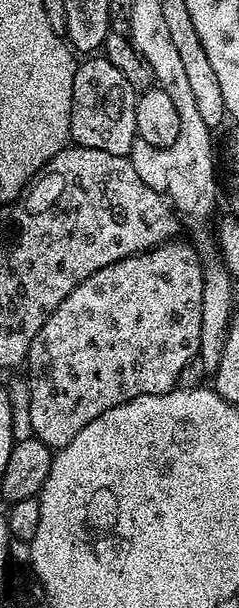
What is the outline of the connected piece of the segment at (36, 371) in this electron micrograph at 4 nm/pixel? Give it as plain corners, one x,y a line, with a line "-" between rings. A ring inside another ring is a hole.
172,240
163,242
159,246
154,246
151,250
146,250
144,254
134,254
128,258
117,260
117,264
109,264
109,268
101,268
101,272
93,272
89,280
77,284
65,300
45,320
41,332
33,340
33,344
27,353
25,363
25,379
28,388
31,390
29,396
29,420
32,422
32,432
34,437
39,438
47,446
58,448
69,444
89,420
97,420
101,412
109,412
109,408
117,408
117,404
125,404
137,396
153,396
154,394
167,394
170,390
176,389
179,377
183,374
183,369
192,361
196,361
199,353
199,341
201,340
201,292
203,291
203,271
204,263
199,263
199,254
187,242

